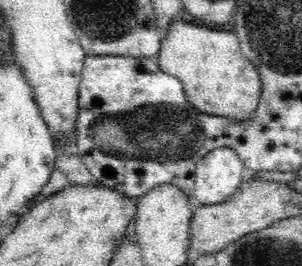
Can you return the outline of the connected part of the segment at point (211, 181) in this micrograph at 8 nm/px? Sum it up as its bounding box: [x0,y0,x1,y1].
[193,147,245,207]

